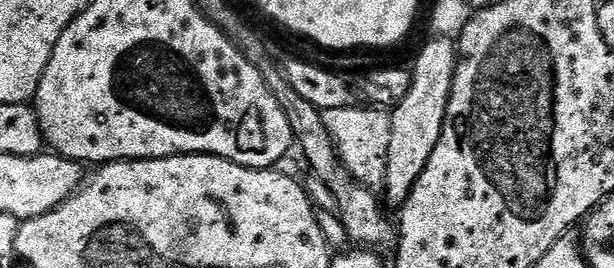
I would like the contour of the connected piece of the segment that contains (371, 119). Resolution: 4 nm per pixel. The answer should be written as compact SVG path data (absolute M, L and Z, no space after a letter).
M353 105L350 108L330 108L322 111L323 123L330 131L332 142L339 151L340 161L350 171L356 181L362 182L369 189L379 190L385 181L386 155L390 147L391 114L376 107L359 109Z

